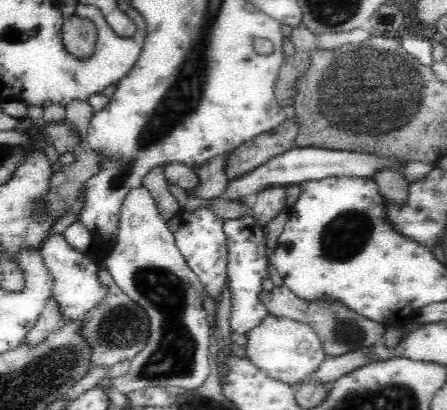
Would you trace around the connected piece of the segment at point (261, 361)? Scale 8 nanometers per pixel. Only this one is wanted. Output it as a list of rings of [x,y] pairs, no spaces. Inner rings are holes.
[[[267,315],[260,320],[256,329],[245,336],[248,339],[248,345],[246,352],[241,354],[251,359],[252,364],[263,370],[268,377],[293,387],[298,386],[305,376],[312,374],[326,356],[316,332],[308,325],[289,318]]]

